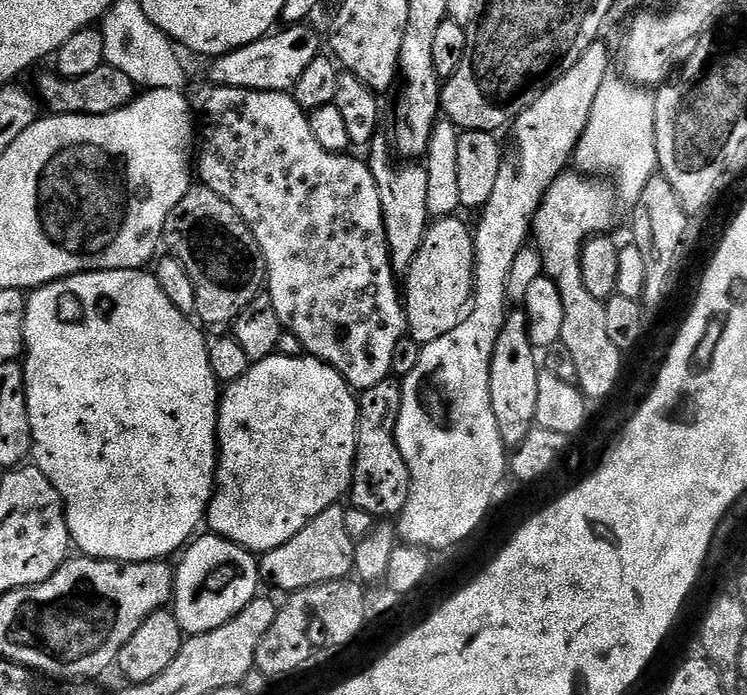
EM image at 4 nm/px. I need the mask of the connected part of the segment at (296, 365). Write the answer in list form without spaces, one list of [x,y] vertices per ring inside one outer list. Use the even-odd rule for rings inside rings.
[[[277,354],[255,361],[242,378],[223,389],[220,398],[216,491],[208,504],[207,527],[253,554],[263,554],[282,546],[282,542],[290,542],[306,522],[349,495],[359,413],[357,393],[326,362],[307,354],[298,358]]]

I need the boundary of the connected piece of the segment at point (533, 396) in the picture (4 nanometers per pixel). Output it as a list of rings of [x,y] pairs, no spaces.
[[[522,310],[509,311],[498,334],[498,342],[494,342],[494,358],[490,362],[490,406],[494,406],[494,419],[498,422],[498,434],[502,434],[505,449],[515,450],[526,438],[526,434],[530,434],[530,430],[536,427],[534,409],[538,403],[538,374],[541,370],[537,349],[530,342],[527,314]]]

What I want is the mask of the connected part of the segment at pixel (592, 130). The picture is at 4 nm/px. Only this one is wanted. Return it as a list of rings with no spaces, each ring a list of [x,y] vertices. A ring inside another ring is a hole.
[[[609,74],[598,89],[586,130],[576,147],[574,164],[581,173],[596,178],[609,176],[617,197],[631,206],[642,198],[650,178],[657,175],[660,167],[654,130],[656,97],[651,91],[647,92],[647,87],[617,76]]]

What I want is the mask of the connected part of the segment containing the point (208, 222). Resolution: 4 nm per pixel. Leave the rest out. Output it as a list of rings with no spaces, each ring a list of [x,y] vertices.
[[[203,186],[189,188],[164,227],[164,235],[168,238],[180,236],[183,232],[188,235],[189,252],[188,256],[184,254],[179,259],[194,282],[195,319],[209,333],[227,333],[254,298],[265,291],[262,250],[252,231],[242,222],[238,210],[234,210],[226,198]]]

